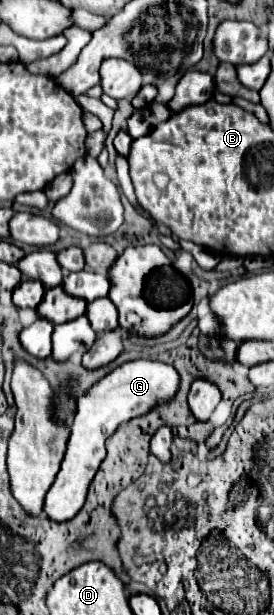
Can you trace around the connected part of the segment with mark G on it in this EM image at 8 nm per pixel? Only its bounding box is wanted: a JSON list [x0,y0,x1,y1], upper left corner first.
[44,359,180,523]

